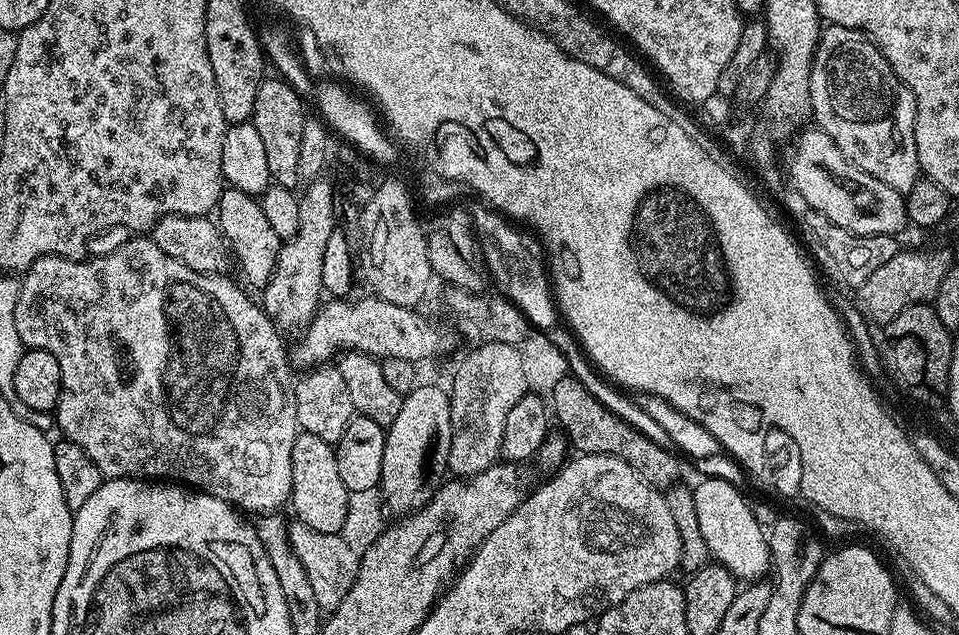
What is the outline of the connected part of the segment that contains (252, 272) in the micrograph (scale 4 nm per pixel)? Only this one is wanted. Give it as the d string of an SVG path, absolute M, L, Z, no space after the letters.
M225 187L223 194L220 195L220 202L214 209L214 216L235 263L236 260L240 263L241 274L256 287L256 290L263 290L274 274L282 241L278 234L274 234L266 214L262 214L259 199L237 188Z

